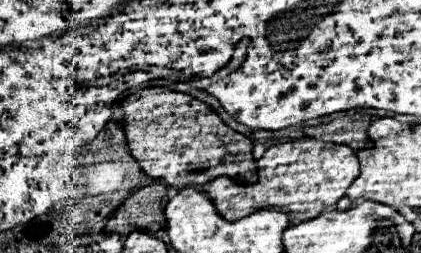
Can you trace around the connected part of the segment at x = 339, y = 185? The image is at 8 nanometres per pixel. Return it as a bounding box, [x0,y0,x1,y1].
[202,141,358,221]

